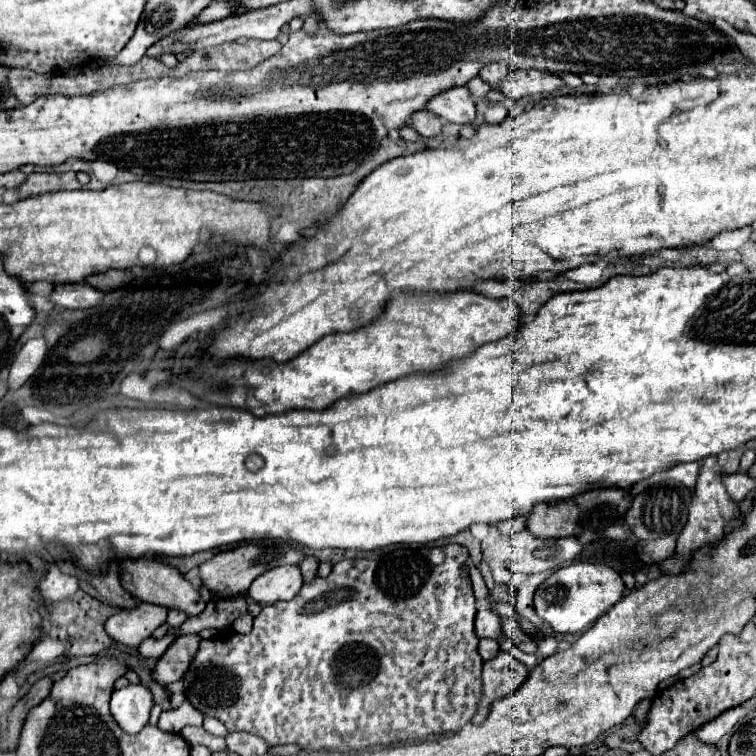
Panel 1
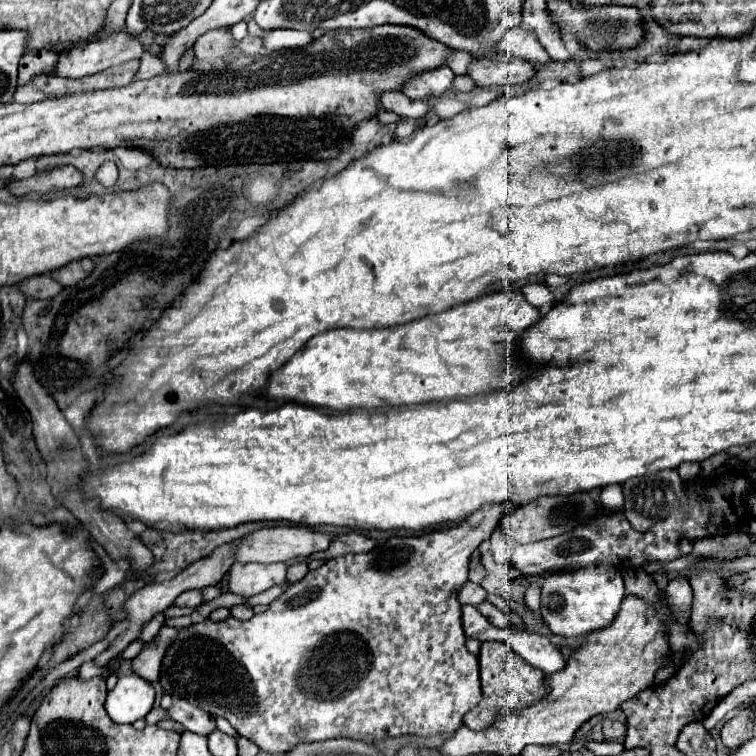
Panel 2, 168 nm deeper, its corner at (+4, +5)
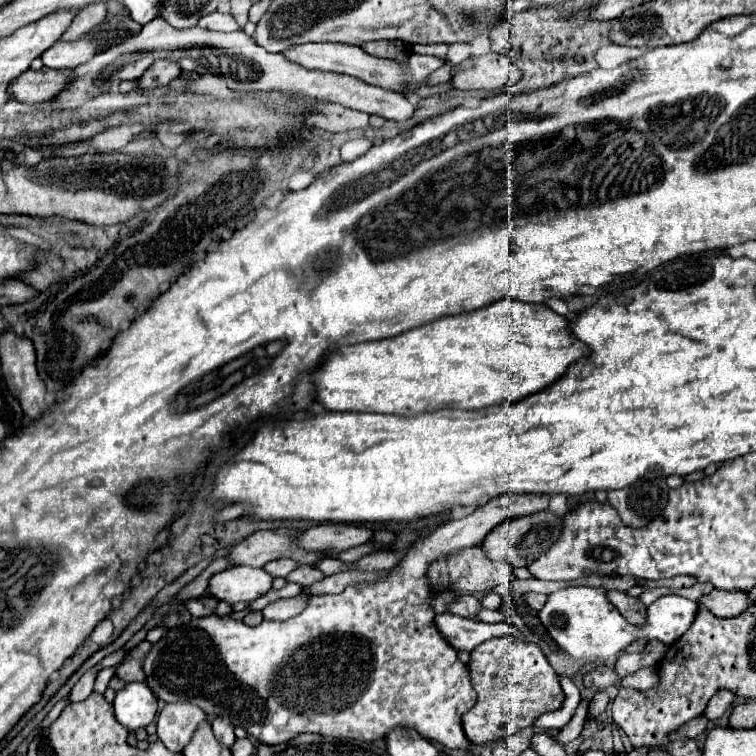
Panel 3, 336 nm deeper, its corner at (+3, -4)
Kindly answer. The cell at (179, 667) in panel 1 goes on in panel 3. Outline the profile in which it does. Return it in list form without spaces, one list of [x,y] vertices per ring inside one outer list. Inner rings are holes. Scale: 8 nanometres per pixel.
[[[147,640],[137,644],[127,654],[127,658],[117,666],[117,676],[123,678],[125,682],[145,682],[145,672],[141,670],[141,662],[149,654],[149,648],[151,648],[151,644]]]

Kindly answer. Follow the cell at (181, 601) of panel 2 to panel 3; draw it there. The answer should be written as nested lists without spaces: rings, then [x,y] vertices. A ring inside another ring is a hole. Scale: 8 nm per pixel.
[[[199,596],[199,598],[191,598],[191,600],[187,600],[187,602],[185,602],[185,608],[189,610],[191,616],[201,618],[201,616],[209,616],[209,614],[213,614],[217,602],[219,602],[219,600],[213,598],[213,596]]]

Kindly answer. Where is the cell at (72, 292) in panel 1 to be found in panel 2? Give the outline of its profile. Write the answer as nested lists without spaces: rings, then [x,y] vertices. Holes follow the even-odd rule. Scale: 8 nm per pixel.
[[[38,275],[24,279],[18,289],[32,299],[50,299],[62,291],[62,285],[58,285],[58,281],[54,281],[50,275]]]

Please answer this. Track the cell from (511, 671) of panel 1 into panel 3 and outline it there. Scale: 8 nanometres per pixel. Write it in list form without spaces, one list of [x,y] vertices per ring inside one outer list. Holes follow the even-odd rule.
[[[509,636],[493,638],[471,652],[469,674],[477,692],[477,704],[463,716],[463,730],[473,744],[501,740],[537,722],[545,712],[563,704],[557,674],[537,644],[523,644]]]

